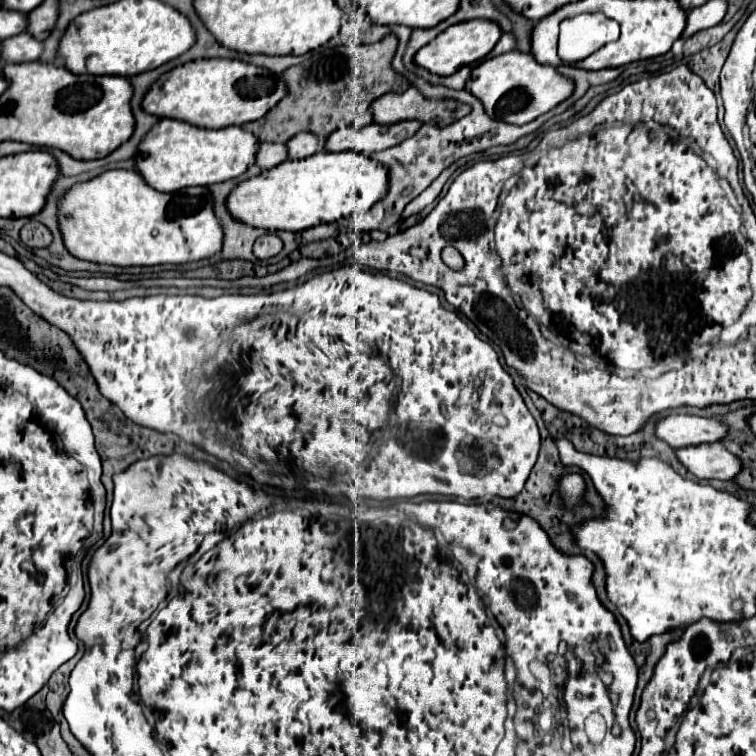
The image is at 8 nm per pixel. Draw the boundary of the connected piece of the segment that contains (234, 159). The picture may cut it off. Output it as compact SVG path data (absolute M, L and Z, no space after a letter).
M161 118L139 146L137 168L145 182L159 192L177 192L189 186L211 186L237 178L255 164L259 140L241 126L219 130L199 128L183 120Z

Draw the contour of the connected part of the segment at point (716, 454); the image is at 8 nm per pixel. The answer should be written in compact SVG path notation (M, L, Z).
M719 442L701 444L701 446L685 446L675 450L679 462L697 478L715 478L715 480L733 480L739 472L741 462L729 450L725 450Z

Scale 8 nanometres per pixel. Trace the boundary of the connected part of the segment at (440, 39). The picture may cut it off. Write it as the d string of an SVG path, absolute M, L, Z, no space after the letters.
M469 20L469 22L461 22L455 26L449 26L445 32L441 32L433 42L429 42L427 46L423 46L417 56L415 56L415 64L441 74L441 76L451 76L455 74L459 68L473 64L477 60L483 60L499 42L501 38L501 28L497 28L497 22L489 22L489 20Z

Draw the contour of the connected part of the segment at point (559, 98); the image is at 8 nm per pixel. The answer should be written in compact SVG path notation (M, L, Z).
M519 50L483 60L473 68L471 80L465 88L483 102L485 112L493 120L503 120L519 126L553 110L573 94L573 82L559 74L555 66L541 66L529 52Z

